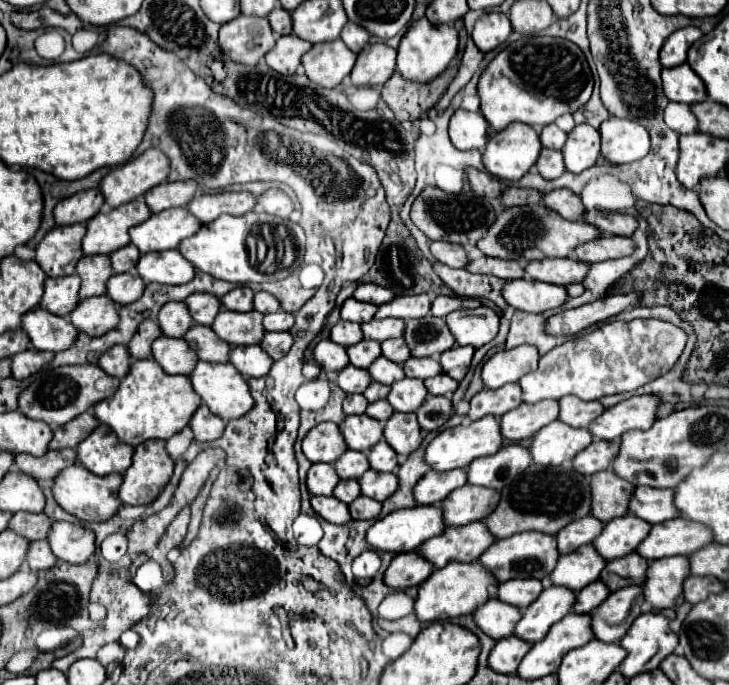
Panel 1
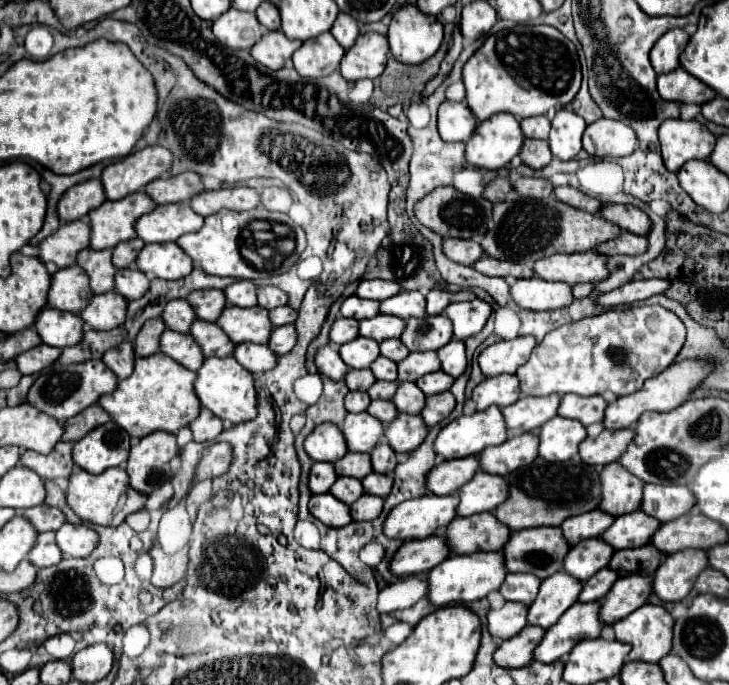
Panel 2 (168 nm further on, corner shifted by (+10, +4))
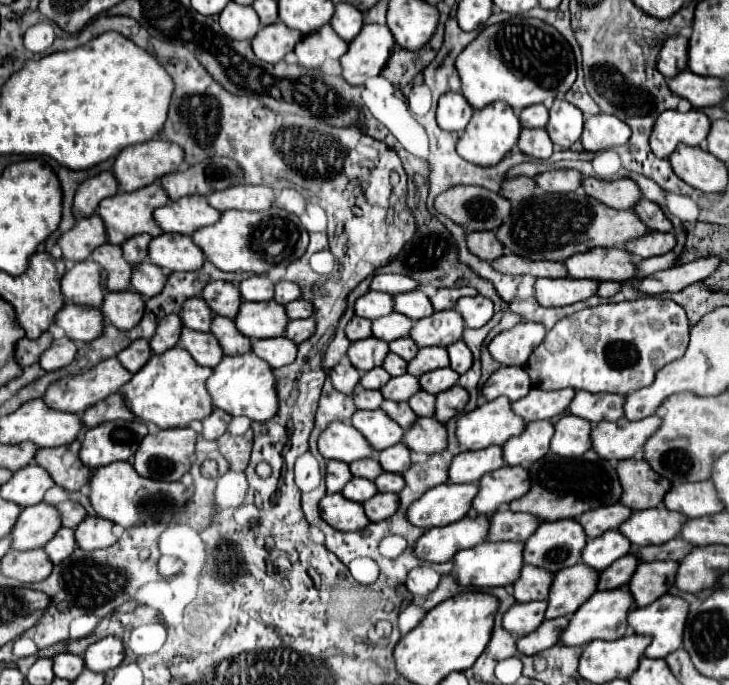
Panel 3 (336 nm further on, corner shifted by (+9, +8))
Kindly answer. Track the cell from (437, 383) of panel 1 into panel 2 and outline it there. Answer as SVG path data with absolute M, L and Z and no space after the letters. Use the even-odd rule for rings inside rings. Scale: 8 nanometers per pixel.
M444 371L428 373L428 375L424 375L424 377L420 377L420 379L416 381L416 385L418 385L426 395L444 393L444 391L448 391L448 389L452 387L452 383L454 383L454 379L452 379L448 373L444 373Z

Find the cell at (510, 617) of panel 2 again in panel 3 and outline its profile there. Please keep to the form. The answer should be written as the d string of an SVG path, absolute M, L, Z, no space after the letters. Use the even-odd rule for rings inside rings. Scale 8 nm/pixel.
M529 601L529 603L513 603L509 611L501 617L503 629L511 635L523 637L531 633L541 621L541 613L545 613L545 601Z

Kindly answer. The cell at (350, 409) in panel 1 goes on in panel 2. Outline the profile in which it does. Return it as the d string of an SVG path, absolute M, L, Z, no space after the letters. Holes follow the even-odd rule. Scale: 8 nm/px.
M350 391L350 393L346 395L346 399L344 399L346 409L352 411L352 413L366 411L368 405L370 405L370 401L372 401L372 399L368 397L368 393L362 393L362 391Z

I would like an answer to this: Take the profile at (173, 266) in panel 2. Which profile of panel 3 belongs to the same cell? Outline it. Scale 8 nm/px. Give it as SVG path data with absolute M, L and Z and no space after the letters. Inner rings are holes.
M159 235L149 243L149 261L165 273L193 271L205 261L201 249L193 245L189 235Z

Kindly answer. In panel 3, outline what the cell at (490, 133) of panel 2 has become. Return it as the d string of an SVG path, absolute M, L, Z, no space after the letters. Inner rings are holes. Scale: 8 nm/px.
M497 101L473 113L473 121L469 121L469 129L465 129L465 135L457 143L457 153L469 163L491 167L497 165L513 149L513 145L519 139L519 133L521 133L521 125L515 111L509 105Z

